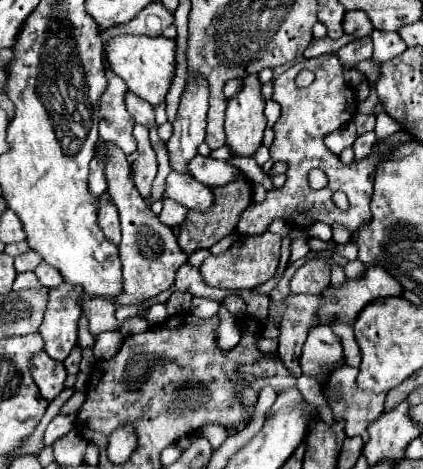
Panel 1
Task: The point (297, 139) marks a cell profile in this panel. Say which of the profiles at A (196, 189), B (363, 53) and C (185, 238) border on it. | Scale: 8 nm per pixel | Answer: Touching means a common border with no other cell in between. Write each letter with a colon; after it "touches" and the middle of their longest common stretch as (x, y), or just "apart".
A: apart
B: touches (339, 61)
C: touches (240, 216)

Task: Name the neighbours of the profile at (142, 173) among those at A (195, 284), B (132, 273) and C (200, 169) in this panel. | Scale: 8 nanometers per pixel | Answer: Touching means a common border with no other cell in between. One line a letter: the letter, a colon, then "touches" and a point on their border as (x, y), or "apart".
A: apart
B: touches (135, 185)
C: apart

